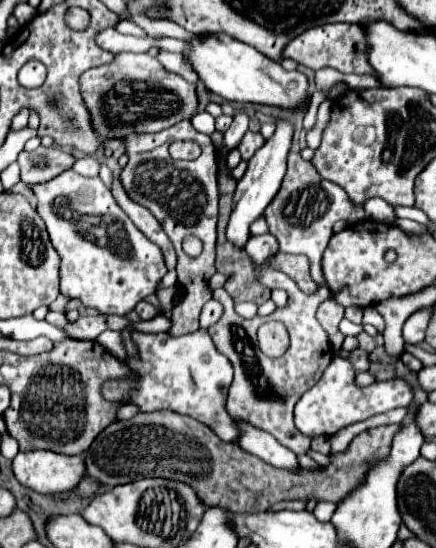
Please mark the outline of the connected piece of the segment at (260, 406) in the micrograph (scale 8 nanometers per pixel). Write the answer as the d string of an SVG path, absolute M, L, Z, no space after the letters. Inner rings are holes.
M263 234L263 236L251 236L249 242L245 244L245 252L253 258L253 262L257 267L261 267L258 272L259 281L270 288L287 288L289 290L289 306L283 310L275 310L271 316L265 318L253 318L253 320L243 320L235 310L233 310L233 298L223 290L215 290L213 298L219 300L225 308L223 316L219 318L219 322L215 322L209 328L209 336L213 338L215 346L219 352L223 352L235 370L235 378L233 384L229 388L229 398L227 398L227 412L233 418L245 420L253 426L257 426L259 430L269 432L273 438L277 438L277 442L281 442L283 446L287 446L289 450L293 450L295 454L307 454L309 452L309 444L311 440L305 438L293 424L293 408L299 402L299 398L321 378L321 374L325 372L325 368L329 366L331 358L333 358L333 350L329 346L329 338L325 334L325 330L321 328L321 324L315 318L317 306L329 298L329 290L327 288L319 288L315 294L303 294L297 284L283 272L277 272L268 265L265 260L269 256L273 256L277 252L277 240L271 234ZM267 320L277 320L283 322L291 344L287 348L287 352L281 358L267 358L257 344L257 328L267 322Z

